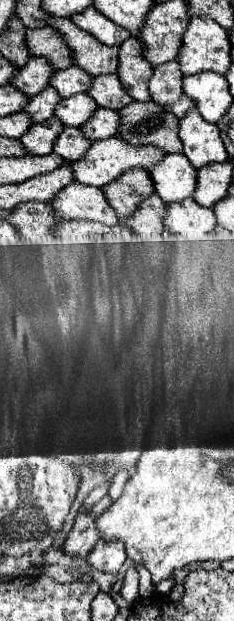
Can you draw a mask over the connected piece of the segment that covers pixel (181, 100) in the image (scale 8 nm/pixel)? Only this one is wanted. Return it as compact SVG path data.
M177 61L157 65L153 69L153 77L147 81L147 87L151 91L151 101L171 111L177 119L181 119L189 109L195 107L195 103L187 99L187 95L183 93L181 81L183 73Z

